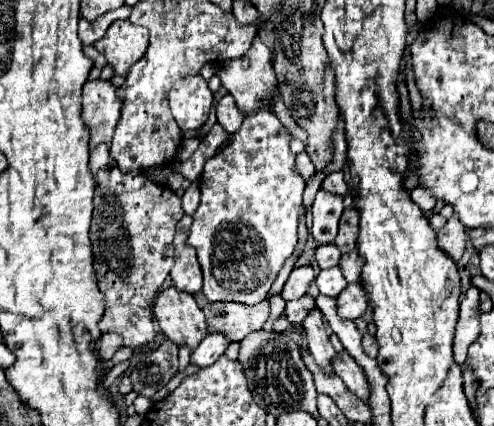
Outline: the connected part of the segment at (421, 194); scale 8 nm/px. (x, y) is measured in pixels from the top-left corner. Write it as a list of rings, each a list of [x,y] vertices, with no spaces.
[[[421,185],[416,186],[411,191],[411,198],[425,213],[431,211],[436,204],[436,199],[431,191]]]

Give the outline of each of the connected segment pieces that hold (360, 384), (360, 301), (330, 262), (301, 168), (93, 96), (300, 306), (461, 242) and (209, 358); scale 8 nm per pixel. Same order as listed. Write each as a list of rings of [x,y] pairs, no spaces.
[[[340,352],[338,356],[334,356],[332,366],[334,366],[334,374],[344,380],[348,390],[352,390],[364,402],[370,400],[372,386],[368,384],[368,378],[364,376],[364,370],[352,360],[352,356],[348,356],[348,352]]]
[[[358,282],[348,284],[344,288],[344,292],[340,292],[340,296],[338,296],[338,314],[342,318],[356,320],[366,312],[366,308],[368,308],[366,294],[364,294],[364,290]]]
[[[324,244],[316,248],[316,262],[320,266],[320,270],[332,268],[340,262],[340,250],[334,244]]]
[[[302,152],[302,154],[296,156],[296,170],[300,172],[300,176],[302,176],[304,180],[310,180],[310,178],[316,174],[314,164],[310,162],[310,158],[308,158],[306,152]]]
[[[92,80],[82,90],[82,120],[90,130],[90,150],[98,144],[112,142],[114,128],[120,118],[122,100],[116,96],[116,86],[104,80]]]
[[[304,294],[300,300],[294,300],[294,302],[286,302],[286,318],[290,320],[290,324],[302,324],[304,322],[304,316],[308,316],[308,312],[312,312],[314,308],[314,298],[310,294]]]
[[[452,214],[452,218],[448,218],[448,222],[442,226],[442,230],[438,232],[438,240],[440,240],[440,248],[450,256],[454,258],[456,262],[460,260],[462,252],[464,252],[464,246],[466,246],[466,228],[464,224],[460,224],[460,218],[456,218]]]
[[[222,332],[208,334],[208,336],[200,342],[200,346],[192,352],[190,362],[196,364],[196,366],[200,366],[200,368],[206,368],[206,366],[214,364],[214,362],[224,354],[224,350],[228,348],[228,344],[230,344],[230,342],[228,342],[228,338],[226,338]]]

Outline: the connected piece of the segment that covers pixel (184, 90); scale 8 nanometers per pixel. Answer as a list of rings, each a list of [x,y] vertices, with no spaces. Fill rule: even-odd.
[[[200,74],[186,76],[176,82],[170,90],[170,108],[182,130],[198,130],[208,120],[212,108],[208,82]]]

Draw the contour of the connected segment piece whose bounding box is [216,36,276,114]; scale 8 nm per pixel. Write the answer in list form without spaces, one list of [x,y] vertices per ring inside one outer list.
[[[256,36],[256,40],[252,42],[252,48],[248,48],[248,52],[244,56],[240,56],[240,60],[226,60],[216,68],[216,74],[222,80],[222,86],[234,96],[238,108],[244,114],[256,112],[262,106],[260,104],[262,98],[276,96],[276,74],[272,70],[270,58],[272,58],[270,48],[262,42],[260,36]]]

